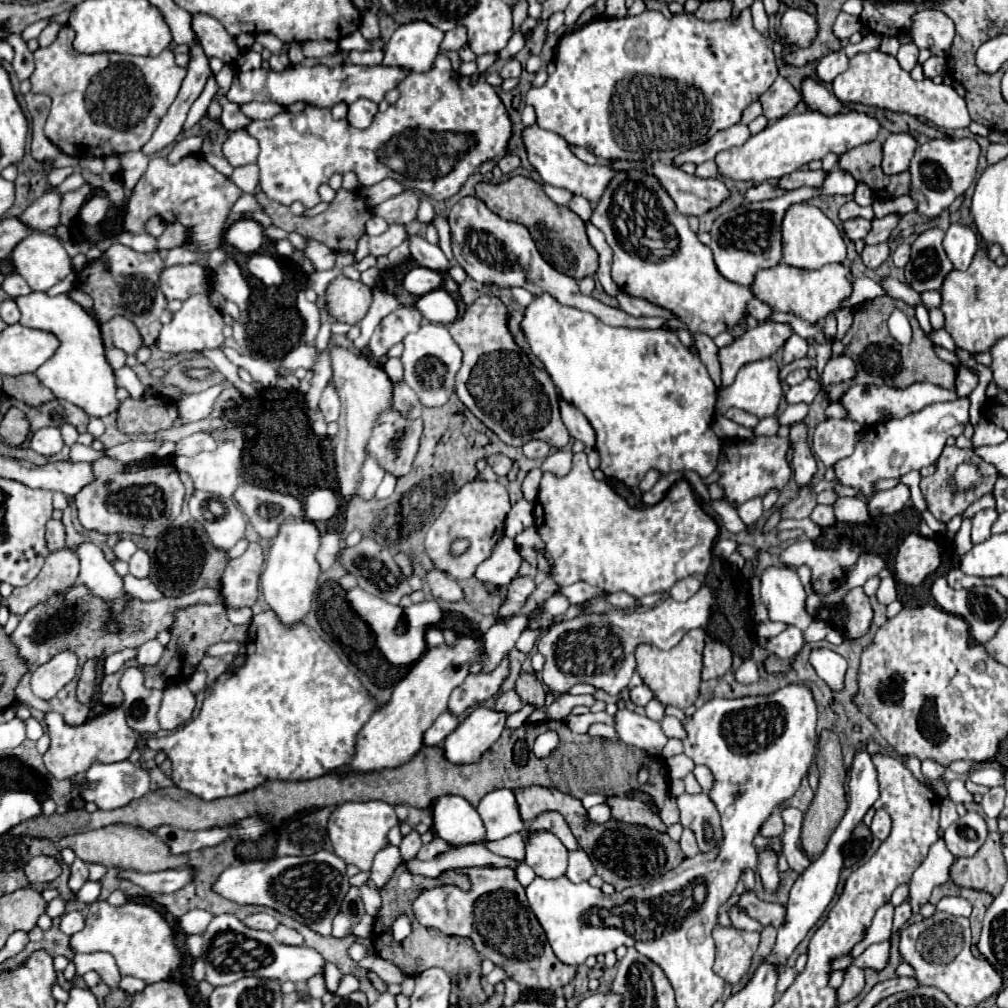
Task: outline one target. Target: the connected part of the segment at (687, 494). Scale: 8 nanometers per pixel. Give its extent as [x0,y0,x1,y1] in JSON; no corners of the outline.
[533,451,719,597]

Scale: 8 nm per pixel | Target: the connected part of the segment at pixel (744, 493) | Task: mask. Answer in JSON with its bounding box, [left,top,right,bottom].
[717,437,791,509]

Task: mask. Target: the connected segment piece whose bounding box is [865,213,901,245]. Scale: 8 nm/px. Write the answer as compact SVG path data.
M889 213L889 215L881 217L881 219L875 219L869 235L865 237L865 243L867 245L877 245L877 243L887 241L891 231L897 227L899 221L901 221L901 213Z

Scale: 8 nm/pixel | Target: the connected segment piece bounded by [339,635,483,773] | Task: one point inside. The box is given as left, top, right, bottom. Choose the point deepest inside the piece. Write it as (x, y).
(394, 734)

